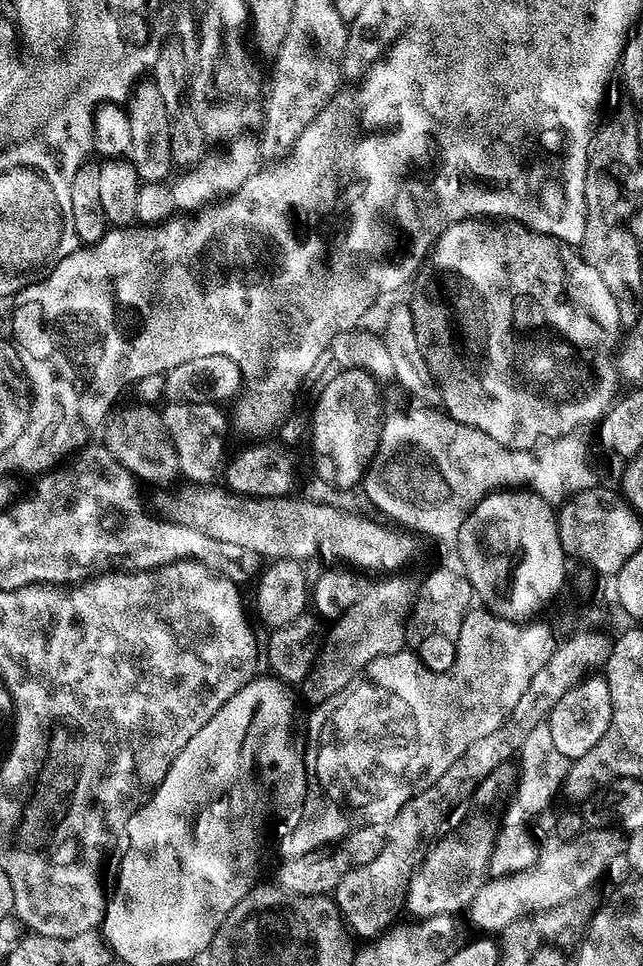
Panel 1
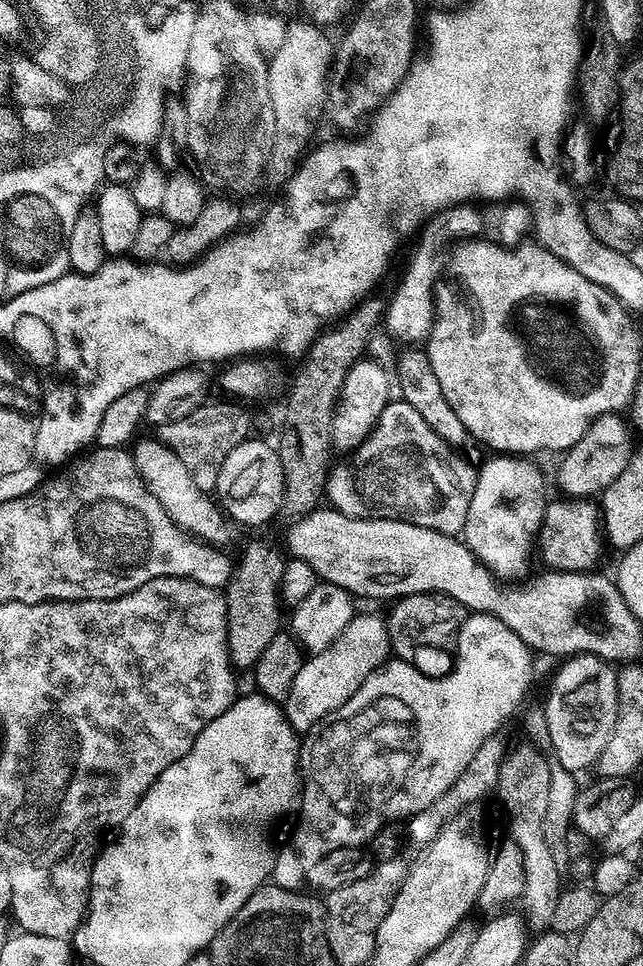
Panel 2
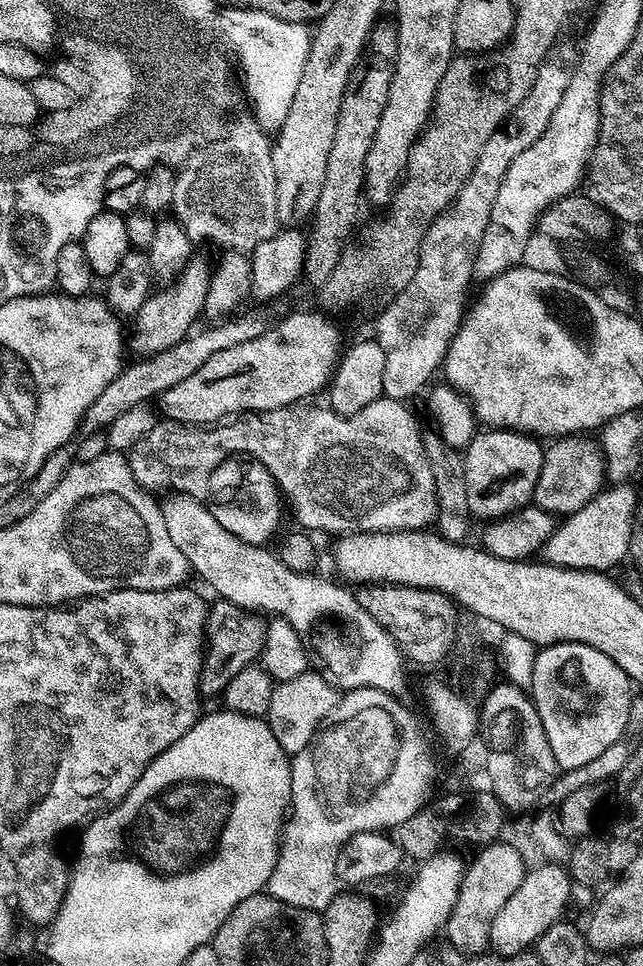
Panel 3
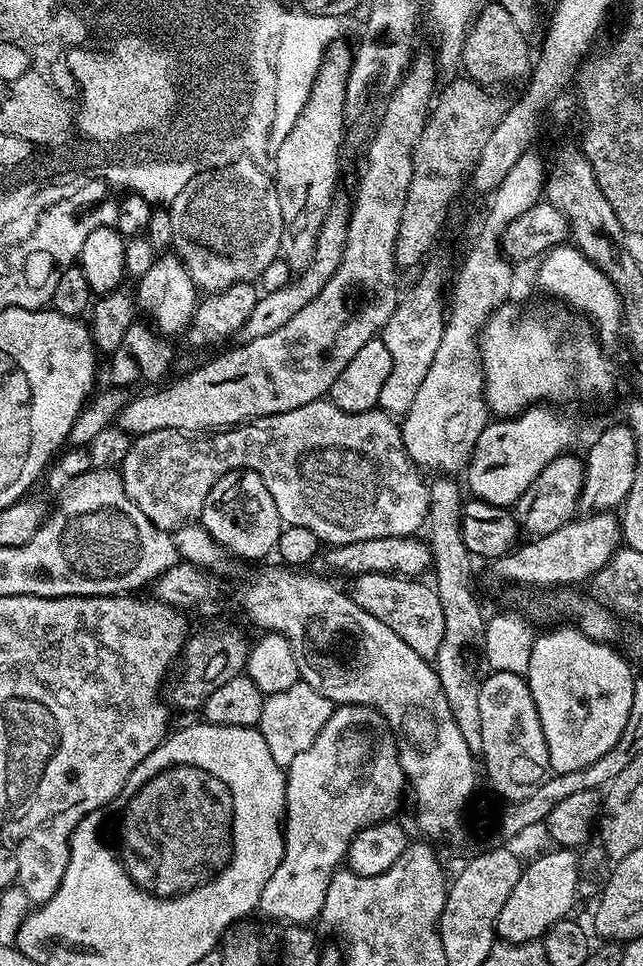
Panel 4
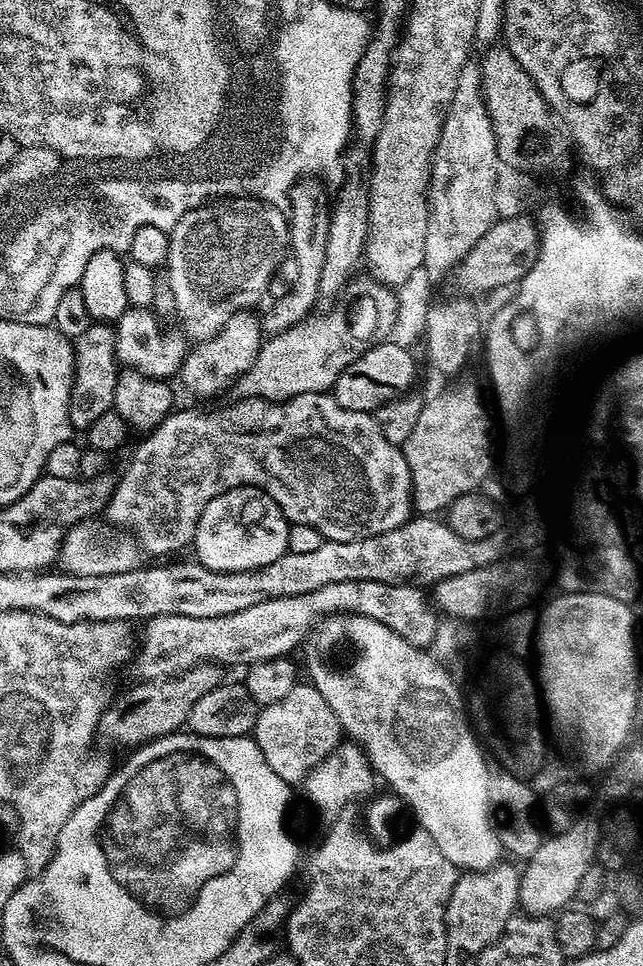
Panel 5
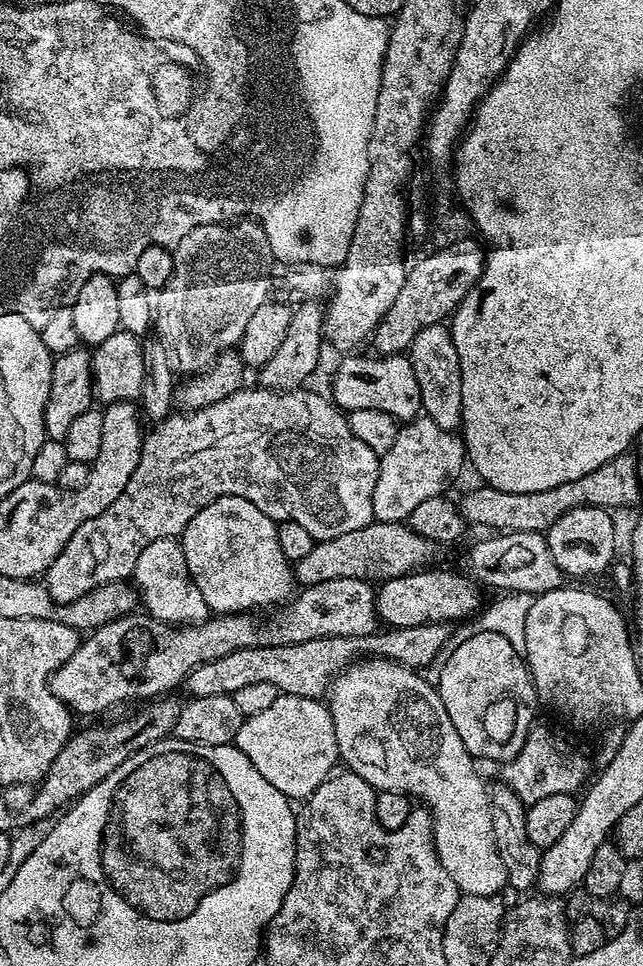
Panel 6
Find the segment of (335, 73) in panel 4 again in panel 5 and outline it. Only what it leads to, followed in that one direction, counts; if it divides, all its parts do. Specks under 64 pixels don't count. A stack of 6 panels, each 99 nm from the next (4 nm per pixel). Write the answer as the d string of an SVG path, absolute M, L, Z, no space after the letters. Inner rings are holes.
M298 182L288 192L286 201L286 244L290 249L292 247L292 260L296 263L296 277L292 280L292 285L277 298L272 304L272 309L265 316L262 316L262 328L265 333L275 334L284 332L290 325L297 324L316 306L314 305L320 296L319 274L322 269L323 248L325 242L325 233L322 231L322 218L320 222L320 196L316 193L316 188L312 182Z

